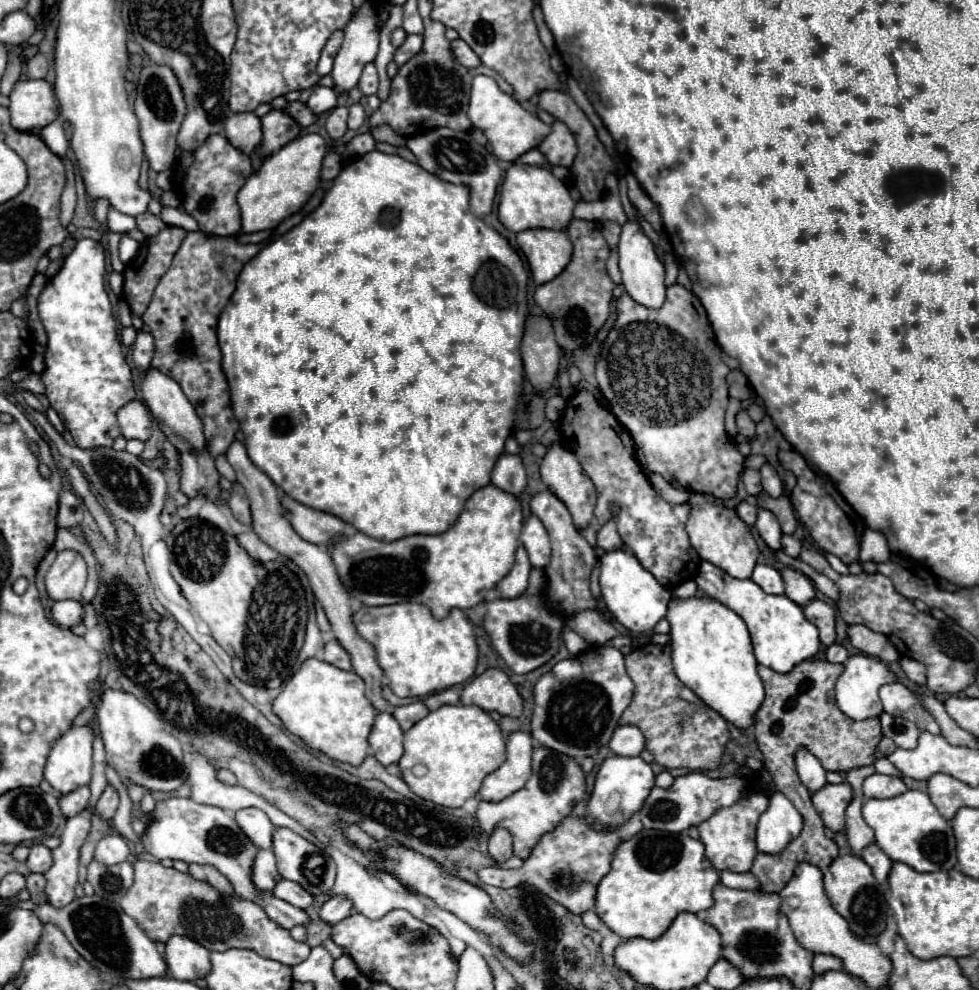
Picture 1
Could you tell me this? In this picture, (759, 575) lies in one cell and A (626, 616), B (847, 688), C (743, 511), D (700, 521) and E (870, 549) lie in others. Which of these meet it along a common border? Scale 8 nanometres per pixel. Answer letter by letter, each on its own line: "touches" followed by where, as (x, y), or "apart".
A: apart
B: apart
C: apart
D: touches (752, 571)
E: apart

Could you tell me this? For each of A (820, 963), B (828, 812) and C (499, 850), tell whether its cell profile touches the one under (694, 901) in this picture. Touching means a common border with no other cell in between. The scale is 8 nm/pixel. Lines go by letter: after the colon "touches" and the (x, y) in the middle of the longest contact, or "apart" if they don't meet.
A: apart
B: apart
C: apart

